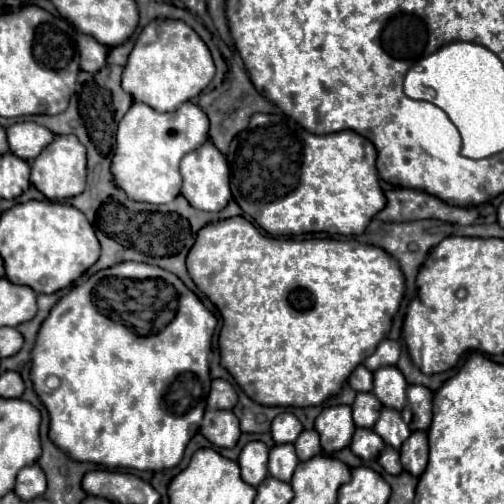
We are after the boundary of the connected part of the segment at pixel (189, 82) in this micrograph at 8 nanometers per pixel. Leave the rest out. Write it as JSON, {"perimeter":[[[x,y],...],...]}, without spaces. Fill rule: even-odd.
{"perimeter":[[[151,21],[137,37],[137,43],[129,55],[129,61],[123,71],[123,89],[135,99],[159,113],[175,111],[181,103],[197,97],[213,79],[215,65],[211,59],[211,53],[207,45],[201,41],[201,37],[183,21]]]}

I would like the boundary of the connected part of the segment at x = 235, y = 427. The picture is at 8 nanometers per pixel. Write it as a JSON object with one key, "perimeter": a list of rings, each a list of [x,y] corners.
{"perimeter":[[[207,409],[201,425],[201,435],[215,447],[235,447],[241,429],[233,411]]]}

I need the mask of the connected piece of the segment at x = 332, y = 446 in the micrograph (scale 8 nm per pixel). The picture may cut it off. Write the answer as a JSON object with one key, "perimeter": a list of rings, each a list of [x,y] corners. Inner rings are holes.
{"perimeter":[[[335,405],[327,407],[315,419],[315,431],[321,437],[323,453],[331,455],[345,449],[355,433],[355,425],[351,419],[349,405]]]}

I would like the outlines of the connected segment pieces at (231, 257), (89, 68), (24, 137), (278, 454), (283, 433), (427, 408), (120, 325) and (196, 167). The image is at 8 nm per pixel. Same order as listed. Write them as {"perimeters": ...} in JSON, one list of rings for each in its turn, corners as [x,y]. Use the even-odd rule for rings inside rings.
{"perimeters":[[[[231,217],[231,219],[217,221],[213,225],[205,225],[205,229],[201,229],[201,233],[197,233],[197,241],[195,241],[193,249],[189,251],[187,269],[189,269],[193,283],[207,295],[207,299],[211,303],[215,303],[215,307],[219,309],[219,313],[223,317],[223,327],[219,333],[221,365],[233,375],[237,385],[255,403],[269,405],[269,407],[275,407],[275,405],[279,405],[279,407],[313,407],[313,405],[321,405],[331,395],[339,393],[341,387],[345,385],[347,377],[351,375],[351,371],[357,365],[361,365],[369,357],[369,353],[373,353],[373,349],[379,345],[381,339],[387,337],[393,315],[397,313],[403,293],[405,293],[405,277],[401,273],[401,267],[381,247],[359,243],[359,241],[341,241],[341,239],[303,239],[303,241],[273,239],[273,237],[265,237],[245,217]]],[[[77,35],[77,49],[81,55],[81,71],[97,73],[101,67],[105,67],[105,59],[109,49],[101,43],[97,43],[89,35]]],[[[33,121],[15,123],[7,129],[11,153],[25,161],[35,159],[41,153],[41,149],[45,149],[45,145],[49,145],[53,141],[53,137],[55,135],[47,127],[37,125]]],[[[275,445],[269,451],[269,475],[277,477],[279,481],[289,483],[297,463],[299,461],[293,445]]],[[[293,413],[277,415],[271,425],[271,435],[275,443],[293,443],[301,431],[303,431],[303,425]]],[[[409,385],[407,401],[413,411],[413,421],[409,423],[413,431],[427,431],[431,425],[431,407],[433,393],[423,385]]],[[[125,261],[75,285],[51,309],[31,351],[31,381],[35,393],[49,411],[49,439],[73,461],[95,463],[105,469],[161,471],[179,465],[191,435],[199,429],[199,423],[191,425],[189,411],[195,411],[195,417],[201,417],[205,411],[207,383],[211,383],[209,353],[215,325],[217,317],[205,309],[199,297],[187,289],[177,275],[157,269],[155,265]],[[104,278],[107,281],[103,281],[105,289],[97,301],[98,310],[91,291]]],[[[207,141],[201,145],[201,149],[195,149],[193,153],[187,153],[181,161],[181,175],[183,175],[183,187],[181,193],[199,211],[221,211],[231,199],[229,189],[229,167],[225,157],[219,153],[219,149]]]]}

